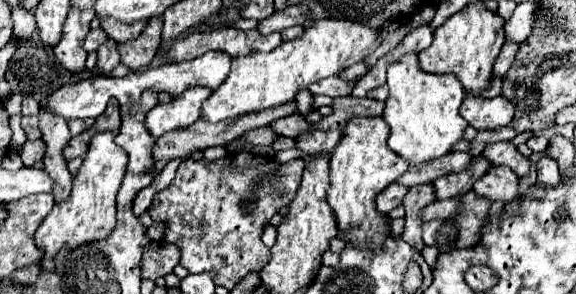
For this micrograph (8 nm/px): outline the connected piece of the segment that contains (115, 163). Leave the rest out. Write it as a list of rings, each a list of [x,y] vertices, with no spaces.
[[[105,131],[105,133],[97,133],[91,139],[83,165],[79,167],[79,173],[73,179],[71,197],[65,203],[57,203],[53,211],[45,217],[45,223],[41,223],[41,227],[35,233],[37,247],[45,251],[41,267],[45,267],[47,271],[53,271],[55,255],[61,251],[63,245],[67,245],[69,249],[77,249],[91,241],[109,239],[109,235],[113,233],[115,197],[127,167],[127,155],[121,147],[113,143],[113,137],[115,137],[115,131]]]

